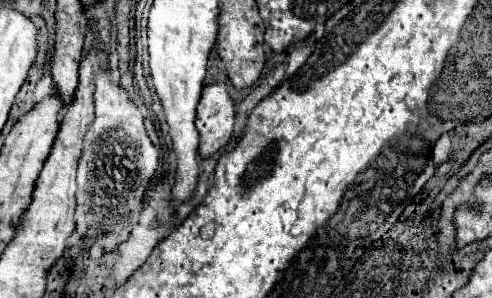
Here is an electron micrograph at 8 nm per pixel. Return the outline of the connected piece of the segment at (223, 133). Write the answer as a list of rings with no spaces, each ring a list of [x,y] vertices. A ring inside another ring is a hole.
[[[223,83],[203,89],[195,127],[199,131],[199,155],[203,159],[215,155],[229,143],[235,123],[235,107]]]

